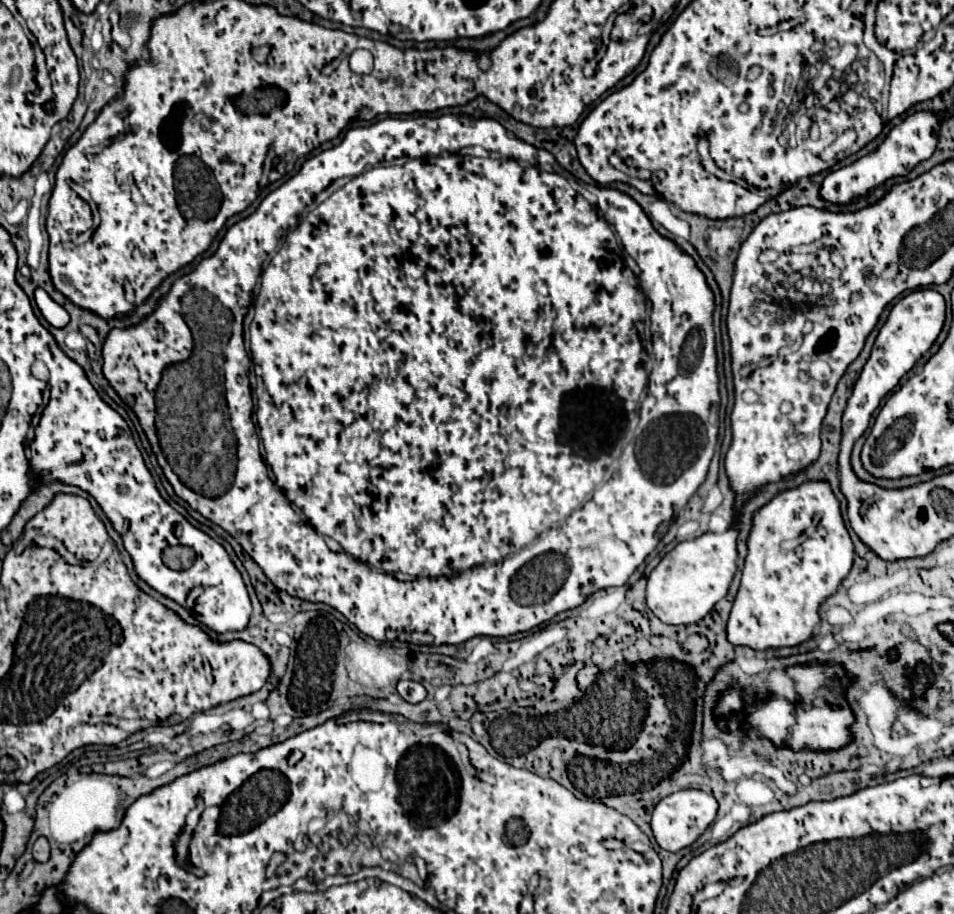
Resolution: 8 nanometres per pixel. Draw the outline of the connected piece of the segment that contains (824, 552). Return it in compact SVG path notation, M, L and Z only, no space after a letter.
M806 481L796 489L774 497L766 507L756 511L748 537L748 557L742 569L742 583L730 611L726 635L732 645L750 647L754 651L796 647L810 641L820 627L820 607L836 593L840 583L850 573L854 561L854 545L842 515L840 503L824 481Z

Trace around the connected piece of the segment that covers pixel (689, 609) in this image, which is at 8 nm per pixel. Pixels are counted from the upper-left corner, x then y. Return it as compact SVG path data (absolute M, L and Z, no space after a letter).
M738 529L724 533L704 533L692 541L678 543L648 577L648 607L658 619L672 625L686 625L704 619L712 607L726 597L730 581L736 573Z

